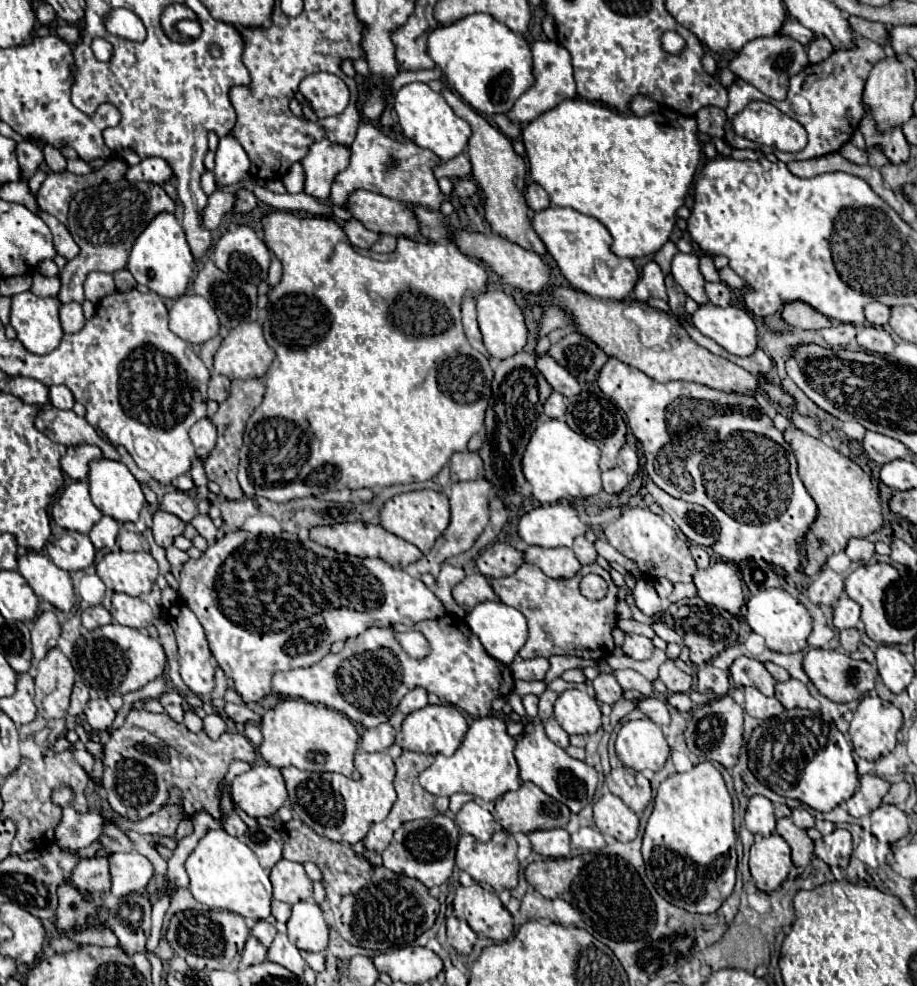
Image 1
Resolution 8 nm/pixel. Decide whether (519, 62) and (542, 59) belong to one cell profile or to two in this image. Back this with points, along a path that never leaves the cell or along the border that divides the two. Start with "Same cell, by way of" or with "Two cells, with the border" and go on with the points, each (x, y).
Two cells, with the border (506, 114), (513, 107), (515, 101), (534, 83), (531, 41)

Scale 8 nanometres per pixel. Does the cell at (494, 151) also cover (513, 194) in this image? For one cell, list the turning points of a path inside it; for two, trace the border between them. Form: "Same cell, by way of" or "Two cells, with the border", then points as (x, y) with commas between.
Same cell, by way of (502, 175)

